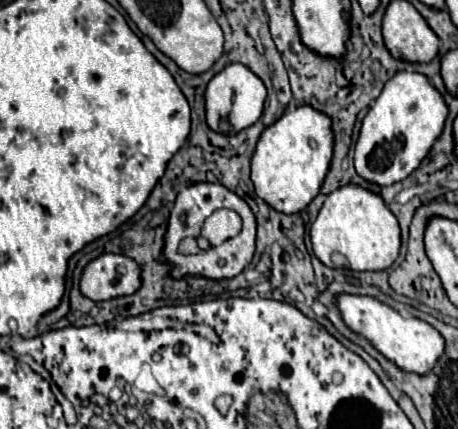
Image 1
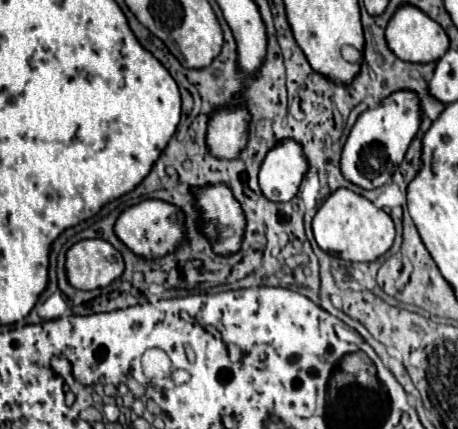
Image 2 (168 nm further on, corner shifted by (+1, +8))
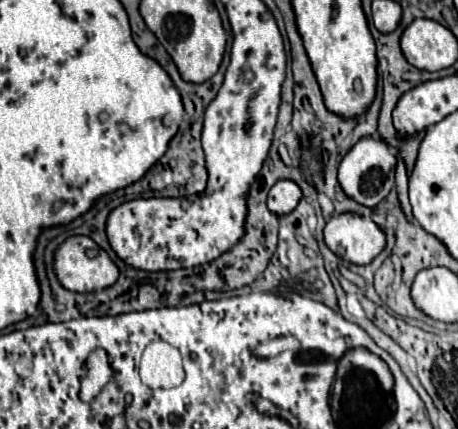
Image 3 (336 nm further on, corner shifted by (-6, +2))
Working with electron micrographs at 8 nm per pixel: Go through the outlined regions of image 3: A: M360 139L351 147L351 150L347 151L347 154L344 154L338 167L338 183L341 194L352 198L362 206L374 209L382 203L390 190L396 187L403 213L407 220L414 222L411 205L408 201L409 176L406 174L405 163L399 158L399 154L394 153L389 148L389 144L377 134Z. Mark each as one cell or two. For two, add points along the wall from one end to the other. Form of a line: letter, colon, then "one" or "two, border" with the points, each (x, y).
A: two, border (399, 158), (395, 168), (396, 186)

